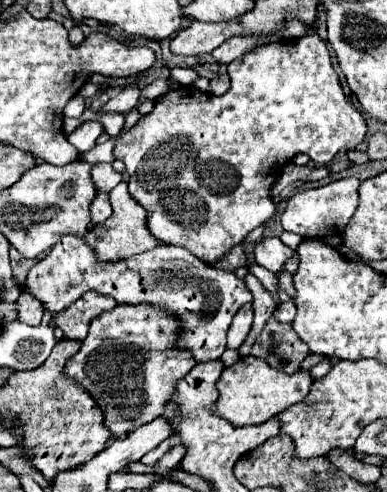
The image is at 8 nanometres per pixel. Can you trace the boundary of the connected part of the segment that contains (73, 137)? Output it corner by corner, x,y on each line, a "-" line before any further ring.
89,120
89,122
83,122
81,126
77,126
77,130
67,136
67,140
69,140
79,152
87,152
87,150
91,150
91,148
95,146
95,140
99,138
101,132
103,132
101,122

